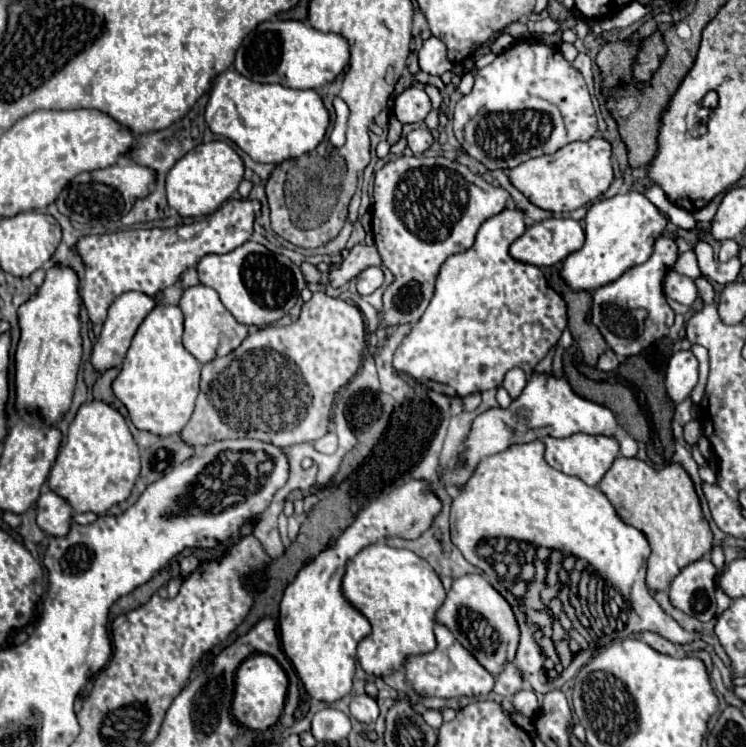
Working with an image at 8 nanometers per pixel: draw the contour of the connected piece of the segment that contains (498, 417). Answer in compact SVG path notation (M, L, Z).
M532 375L528 379L526 389L522 395L512 401L508 409L490 409L474 419L472 431L464 441L464 465L452 467L450 475L444 475L444 481L462 487L472 471L476 469L478 461L486 455L500 453L508 449L512 443L528 443L534 439L544 439L546 435L552 437L570 437L574 433L588 433L588 435L606 435L616 437L616 417L608 407L600 407L598 403L586 401L578 397L566 379L556 379L554 375Z

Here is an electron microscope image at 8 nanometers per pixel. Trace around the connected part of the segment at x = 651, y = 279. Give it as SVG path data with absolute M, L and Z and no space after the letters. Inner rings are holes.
M660 237L654 243L652 255L646 263L632 267L626 271L620 279L614 283L608 283L594 291L592 295L592 323L598 327L610 349L620 357L630 357L634 353L640 353L644 347L652 343L656 337L658 325L666 323L670 327L674 323L674 311L666 307L666 297L662 291L662 281L666 271L672 269L672 265L678 259L676 243L668 237Z

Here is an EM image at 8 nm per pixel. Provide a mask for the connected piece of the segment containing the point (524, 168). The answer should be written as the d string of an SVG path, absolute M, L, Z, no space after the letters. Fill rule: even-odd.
M592 137L588 141L568 143L554 155L542 155L524 161L522 165L508 169L508 179L536 207L552 213L566 213L598 199L610 187L610 183L614 181L610 155L612 155L610 143L602 137Z

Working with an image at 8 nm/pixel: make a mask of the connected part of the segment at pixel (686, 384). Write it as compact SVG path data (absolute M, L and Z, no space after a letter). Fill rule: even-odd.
M692 351L672 355L666 369L666 391L674 403L684 401L698 383L698 359Z

